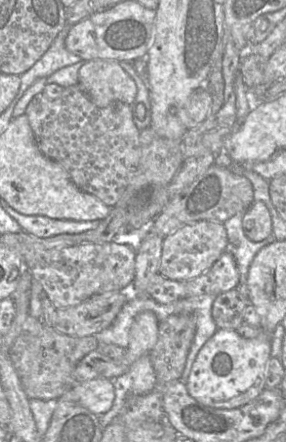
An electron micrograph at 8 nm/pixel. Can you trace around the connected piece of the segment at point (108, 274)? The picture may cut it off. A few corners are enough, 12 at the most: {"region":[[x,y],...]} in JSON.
{"region":[[114,241],[106,253],[101,289],[133,283],[136,250]]}

